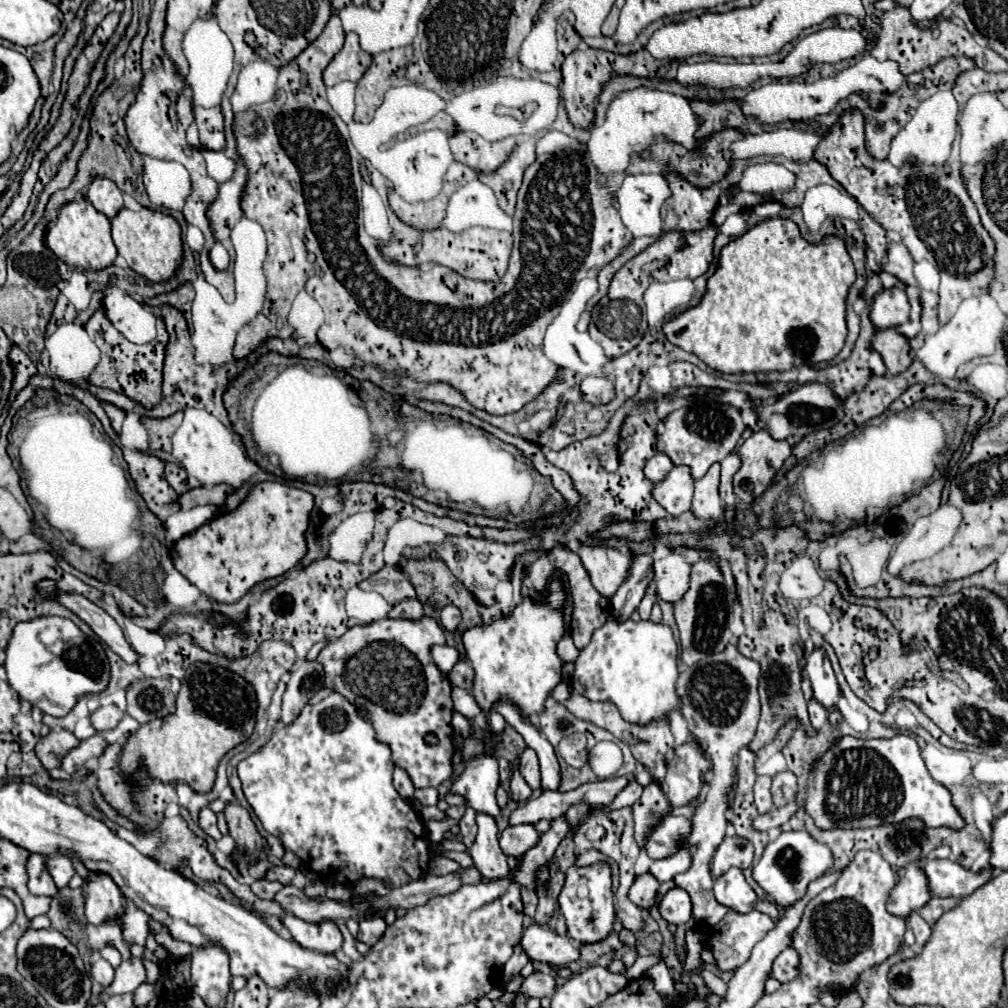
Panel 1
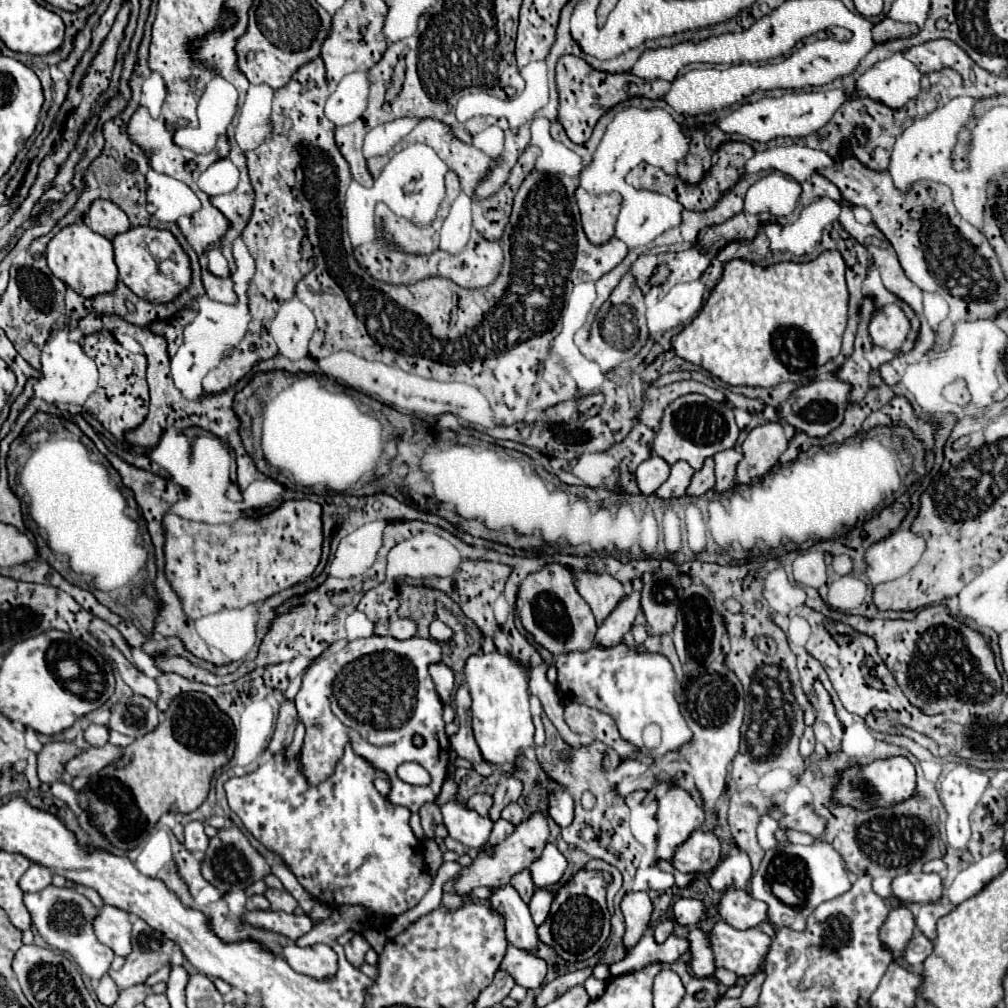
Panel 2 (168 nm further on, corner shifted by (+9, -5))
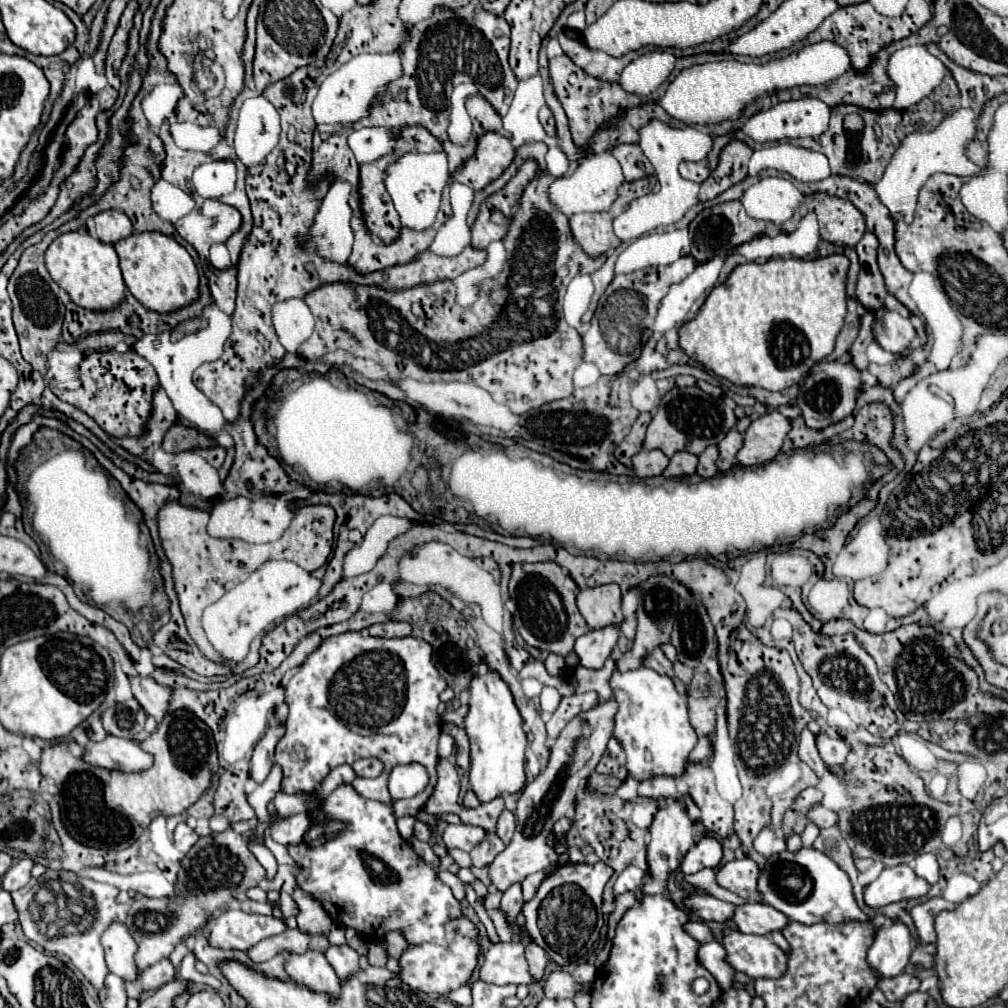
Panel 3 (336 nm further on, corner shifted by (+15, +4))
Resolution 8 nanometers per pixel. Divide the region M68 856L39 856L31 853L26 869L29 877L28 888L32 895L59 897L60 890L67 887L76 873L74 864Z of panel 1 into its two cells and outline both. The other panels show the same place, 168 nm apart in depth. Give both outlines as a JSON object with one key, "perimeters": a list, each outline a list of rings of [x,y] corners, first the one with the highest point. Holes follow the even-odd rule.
{"perimeters":[[[[31,853],[26,869],[29,877],[28,888],[32,895],[51,897],[51,900],[59,897],[60,890],[56,887],[51,875],[45,868],[47,857]]],[[[53,856],[45,860],[46,871],[51,875],[59,890],[67,887],[69,881],[76,873],[72,863],[72,860],[68,856]]]]}

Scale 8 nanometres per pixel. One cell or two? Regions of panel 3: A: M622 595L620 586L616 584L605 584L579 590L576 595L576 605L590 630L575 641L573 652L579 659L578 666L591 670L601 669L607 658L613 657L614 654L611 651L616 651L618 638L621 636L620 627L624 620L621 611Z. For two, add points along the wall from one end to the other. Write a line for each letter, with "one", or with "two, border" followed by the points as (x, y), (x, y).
A: two, border (619, 628), (615, 625), (609, 625), (590, 630)

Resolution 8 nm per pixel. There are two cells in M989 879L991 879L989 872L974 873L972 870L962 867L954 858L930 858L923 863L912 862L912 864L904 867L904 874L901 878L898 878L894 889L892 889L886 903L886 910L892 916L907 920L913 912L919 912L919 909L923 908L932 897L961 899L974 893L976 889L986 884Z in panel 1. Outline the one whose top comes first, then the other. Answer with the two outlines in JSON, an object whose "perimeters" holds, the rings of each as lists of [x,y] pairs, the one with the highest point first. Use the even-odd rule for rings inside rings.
{"perimeters":[[[[930,858],[921,863],[921,868],[924,871],[925,880],[928,882],[928,890],[931,897],[946,898],[964,898],[971,895],[986,884],[991,879],[989,872],[974,873],[972,870],[967,870],[956,859],[936,859]]],[[[912,862],[904,867],[904,874],[898,878],[892,889],[886,910],[892,916],[907,920],[913,912],[919,912],[919,909],[923,908],[930,899],[932,897],[921,863]]]]}

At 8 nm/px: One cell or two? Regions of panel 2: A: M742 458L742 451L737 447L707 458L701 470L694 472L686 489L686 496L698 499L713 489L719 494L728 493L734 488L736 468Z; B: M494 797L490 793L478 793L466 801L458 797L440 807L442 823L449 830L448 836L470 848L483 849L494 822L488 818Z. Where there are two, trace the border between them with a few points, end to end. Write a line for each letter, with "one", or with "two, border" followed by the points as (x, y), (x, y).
A: two, border (713, 457), (713, 473), (714, 488)
B: two, border (466, 801), (469, 807), (487, 816)

